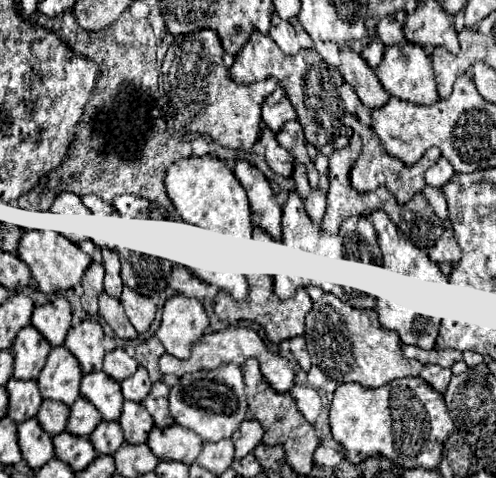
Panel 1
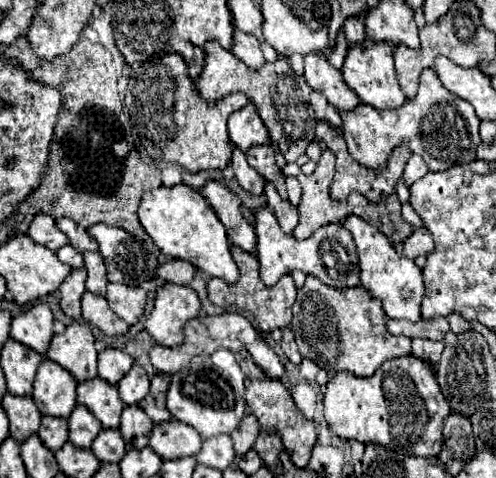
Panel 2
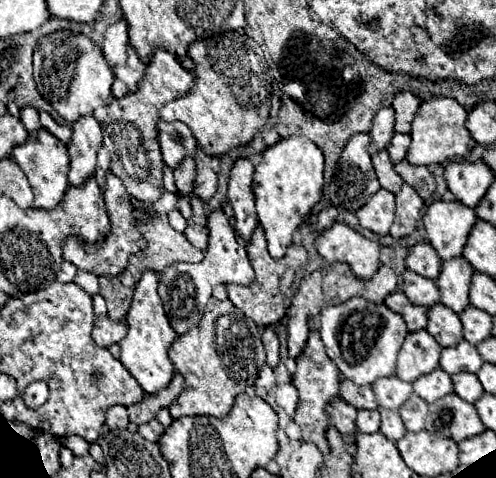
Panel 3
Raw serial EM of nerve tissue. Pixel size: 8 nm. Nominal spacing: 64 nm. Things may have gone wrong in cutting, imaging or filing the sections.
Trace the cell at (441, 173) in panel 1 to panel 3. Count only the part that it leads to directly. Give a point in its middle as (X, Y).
(67, 273)

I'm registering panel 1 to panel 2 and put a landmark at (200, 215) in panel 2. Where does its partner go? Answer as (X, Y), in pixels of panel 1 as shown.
(223, 183)

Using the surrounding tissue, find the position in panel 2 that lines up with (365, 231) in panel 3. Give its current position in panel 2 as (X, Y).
(145, 304)

